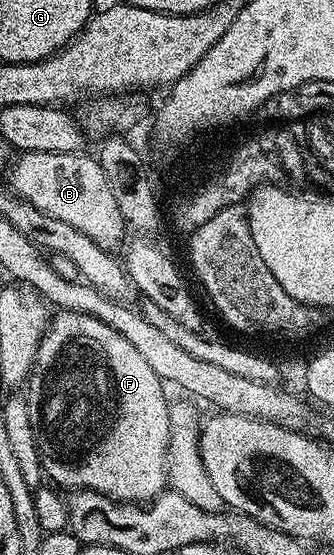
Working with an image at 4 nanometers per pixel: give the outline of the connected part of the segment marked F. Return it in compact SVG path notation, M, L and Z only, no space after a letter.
M78 312L56 313L57 317L48 321L45 336L41 339L41 345L37 356L33 359L33 367L27 377L29 392L29 413L37 439L37 449L41 455L41 470L46 477L49 476L54 485L61 490L80 490L86 488L92 492L98 492L104 496L110 496L113 500L119 500L122 504L140 504L153 500L167 488L167 465L169 463L169 410L170 401L165 401L166 385L157 377L155 370L147 366L147 361L140 356L139 350L119 334L119 330L111 330L107 322L99 322L99 318L91 318L87 314Z

